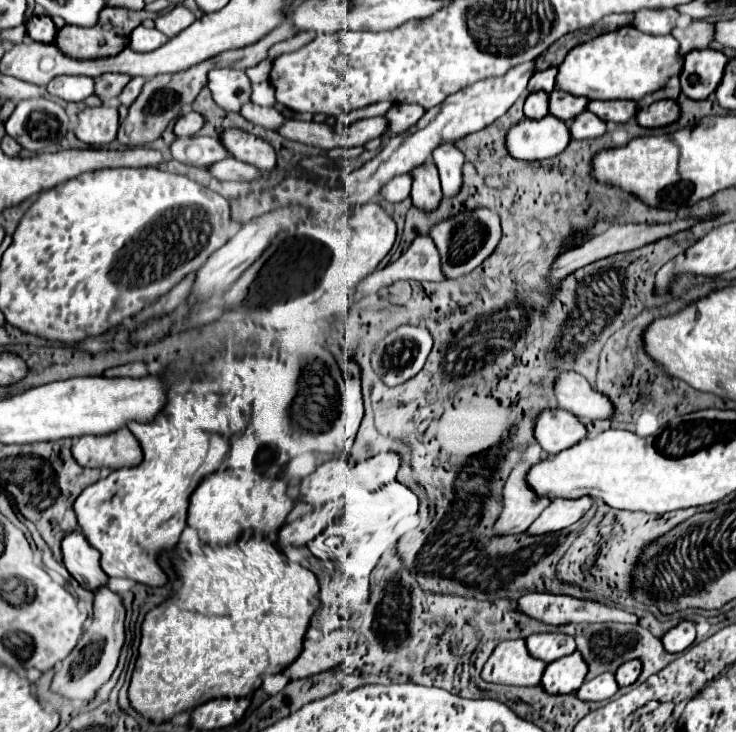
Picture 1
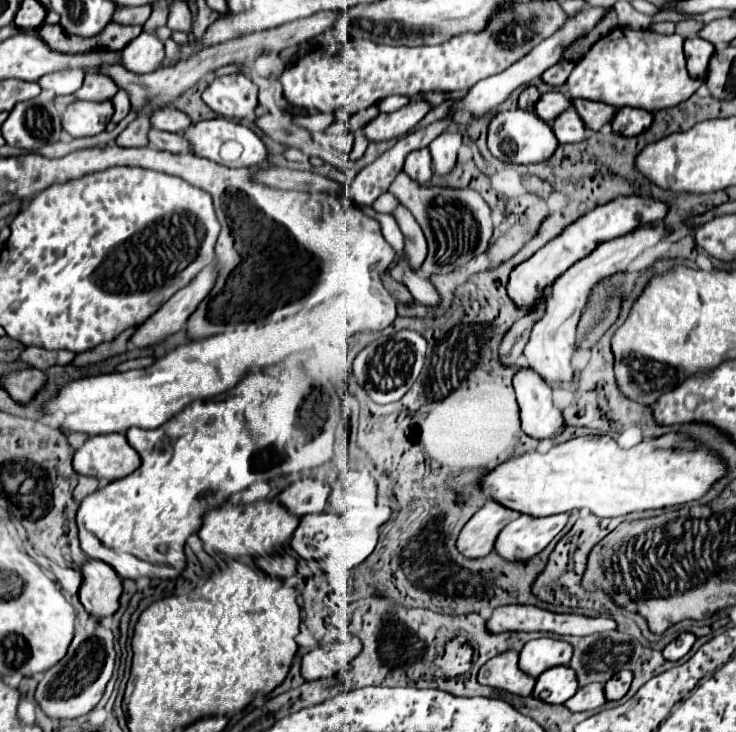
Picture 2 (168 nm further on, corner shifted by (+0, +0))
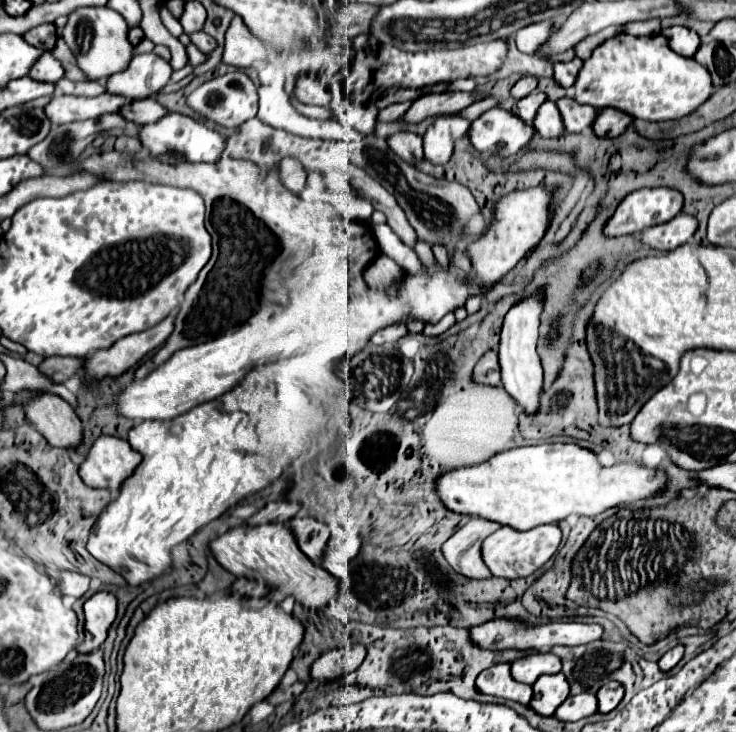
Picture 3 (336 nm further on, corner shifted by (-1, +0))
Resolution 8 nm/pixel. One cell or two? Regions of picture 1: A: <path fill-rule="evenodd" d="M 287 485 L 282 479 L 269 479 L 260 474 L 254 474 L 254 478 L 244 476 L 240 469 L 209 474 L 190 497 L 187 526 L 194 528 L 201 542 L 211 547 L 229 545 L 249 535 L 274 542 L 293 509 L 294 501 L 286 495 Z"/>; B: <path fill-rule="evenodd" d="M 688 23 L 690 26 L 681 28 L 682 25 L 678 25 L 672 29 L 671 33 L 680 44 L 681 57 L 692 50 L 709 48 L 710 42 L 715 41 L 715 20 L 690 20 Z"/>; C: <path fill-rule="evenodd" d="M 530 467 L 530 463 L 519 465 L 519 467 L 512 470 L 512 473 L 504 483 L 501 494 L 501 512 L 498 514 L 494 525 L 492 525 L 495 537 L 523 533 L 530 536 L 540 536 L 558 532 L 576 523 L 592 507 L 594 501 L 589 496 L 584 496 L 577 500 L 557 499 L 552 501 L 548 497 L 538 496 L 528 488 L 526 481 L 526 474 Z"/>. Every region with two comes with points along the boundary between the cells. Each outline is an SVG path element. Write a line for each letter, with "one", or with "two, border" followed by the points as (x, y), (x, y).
A: one
B: one
C: two, border (551, 501), (537, 517), (525, 532)

